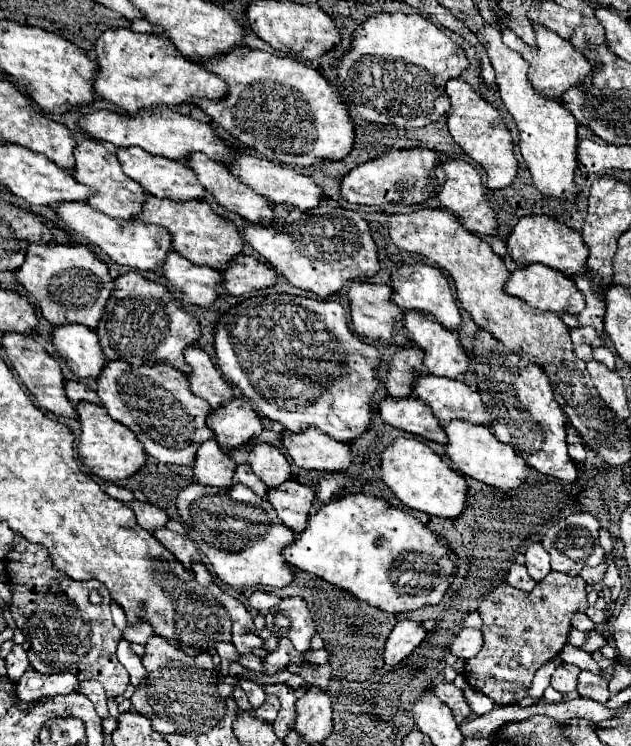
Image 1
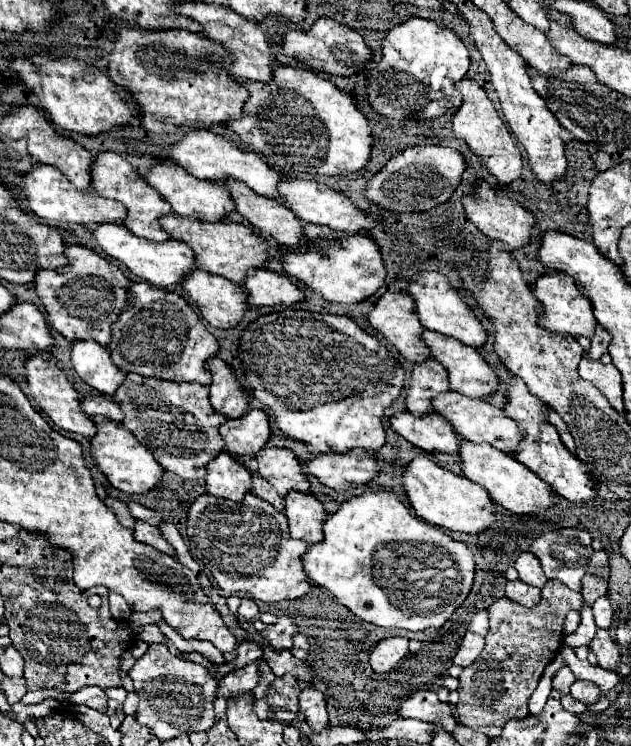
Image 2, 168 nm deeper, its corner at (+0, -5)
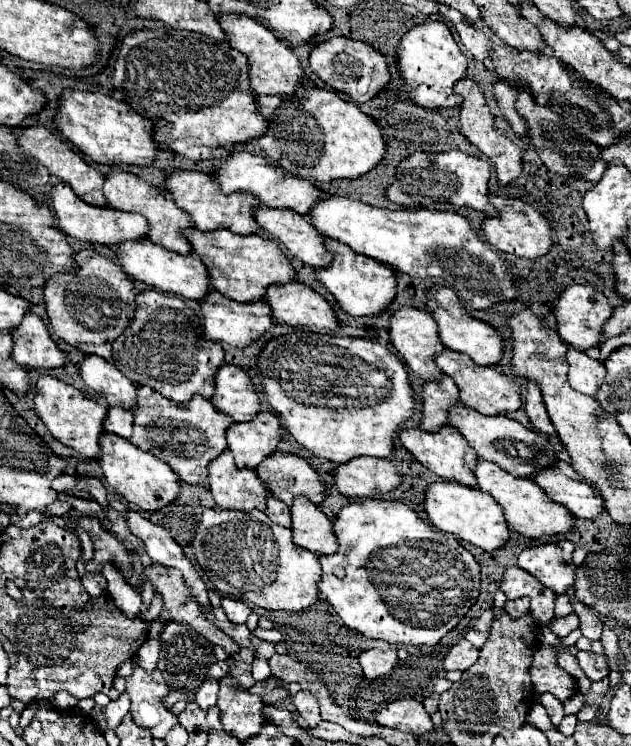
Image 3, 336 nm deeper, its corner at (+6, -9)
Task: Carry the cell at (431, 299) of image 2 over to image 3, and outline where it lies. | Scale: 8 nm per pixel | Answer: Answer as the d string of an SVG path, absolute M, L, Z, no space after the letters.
M432 286L429 291L429 309L427 311L437 321L441 341L443 341L443 345L447 345L447 349L469 355L473 359L473 363L479 365L479 367L493 367L501 361L501 357L503 357L503 337L491 325L487 325L485 321L471 317L461 307L461 301L457 299L457 295L451 289L445 289L444 286Z

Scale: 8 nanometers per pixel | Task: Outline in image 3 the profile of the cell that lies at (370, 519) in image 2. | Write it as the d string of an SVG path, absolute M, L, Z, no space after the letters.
M383 499L349 503L341 509L333 529L339 541L339 551L335 555L319 557L323 567L319 591L349 629L393 645L437 645L475 605L479 595L479 563L475 557L455 535L437 531L405 503Z

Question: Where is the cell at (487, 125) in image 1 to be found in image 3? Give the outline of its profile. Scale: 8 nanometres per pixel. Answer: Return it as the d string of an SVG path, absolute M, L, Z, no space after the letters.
M461 79L457 85L455 85L455 93L463 97L463 105L461 105L461 121L459 121L459 127L463 131L463 135L493 163L497 175L499 175L499 185L507 185L511 183L513 179L517 179L521 175L521 167L523 167L523 155L519 151L519 147L507 139L497 127L495 127L495 121L493 121L493 115L485 103L485 97L479 89L479 85L471 79Z

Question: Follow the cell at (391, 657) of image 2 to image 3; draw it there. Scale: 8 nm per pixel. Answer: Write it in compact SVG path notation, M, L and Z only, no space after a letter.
M369 649L369 651L363 651L359 655L359 663L361 663L363 673L365 673L367 679L383 677L383 675L387 675L395 667L397 651L395 649L387 649L387 651Z

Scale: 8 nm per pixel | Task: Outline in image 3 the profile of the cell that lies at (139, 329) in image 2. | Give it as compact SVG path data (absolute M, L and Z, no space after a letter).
M155 289L143 291L137 295L137 313L133 323L125 329L119 339L113 343L113 365L129 377L137 385L151 385L155 391L165 395L167 399L185 405L195 393L199 393L205 399L213 397L215 391L215 373L225 363L225 351L221 343L209 341L203 335L201 317L197 311L193 311L181 297L171 293L159 293Z

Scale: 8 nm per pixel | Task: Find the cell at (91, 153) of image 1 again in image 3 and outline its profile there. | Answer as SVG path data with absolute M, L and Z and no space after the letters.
M113 169L111 175L105 181L103 191L105 191L105 197L107 197L111 207L115 207L119 211L139 213L139 215L143 215L151 223L151 241L153 243L163 245L165 249L175 251L179 255L189 255L191 253L191 243L183 237L185 229L195 227L191 217L183 209L179 209L173 199L165 197L157 187L147 185L143 179L139 179L139 177L131 175L131 173L125 173L121 169Z

